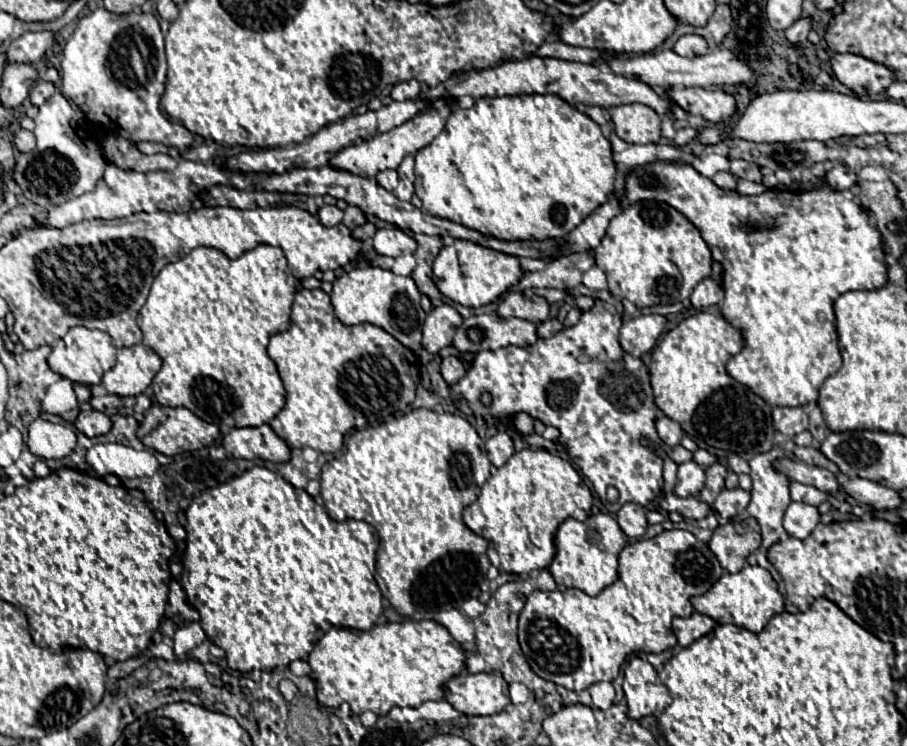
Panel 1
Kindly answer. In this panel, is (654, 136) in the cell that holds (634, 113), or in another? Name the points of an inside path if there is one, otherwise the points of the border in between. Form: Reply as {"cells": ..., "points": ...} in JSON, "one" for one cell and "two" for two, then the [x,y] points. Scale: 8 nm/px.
{"cells":"one","points":[[655,134]]}

